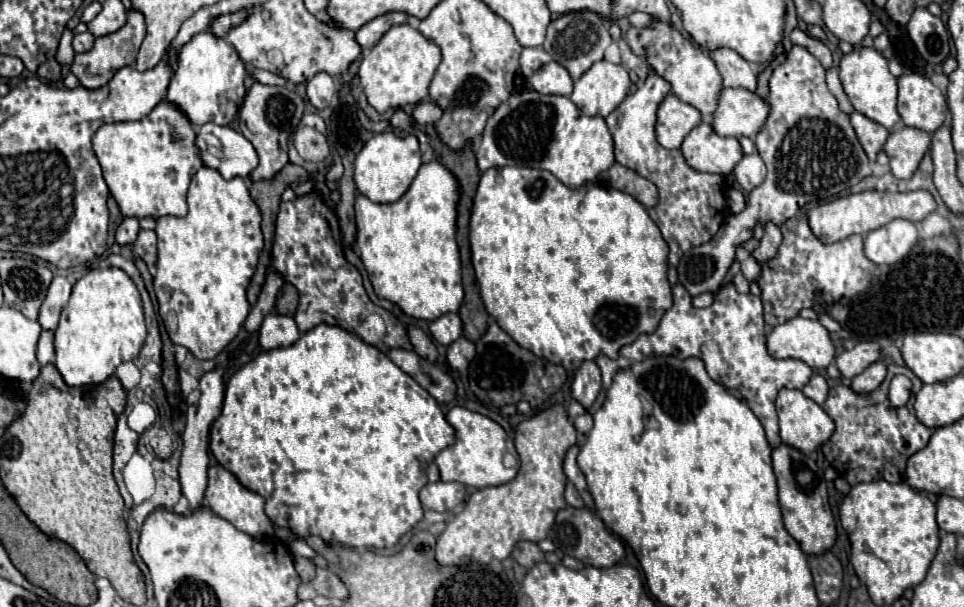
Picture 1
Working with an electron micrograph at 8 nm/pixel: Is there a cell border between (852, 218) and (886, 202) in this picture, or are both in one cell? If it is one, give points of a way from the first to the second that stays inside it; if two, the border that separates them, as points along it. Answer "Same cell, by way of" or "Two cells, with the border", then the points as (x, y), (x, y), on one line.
Same cell, by way of (856, 210), (865, 212), (886, 218)

